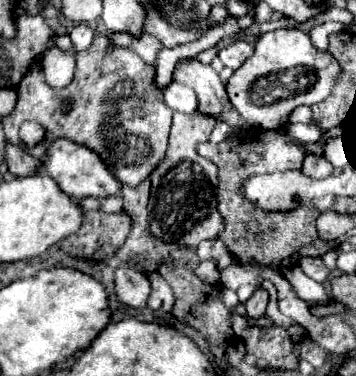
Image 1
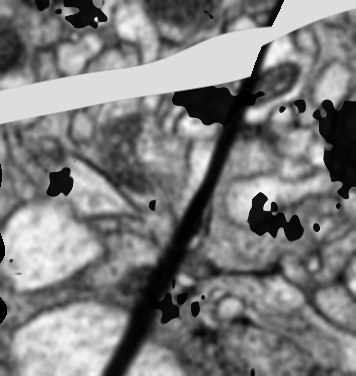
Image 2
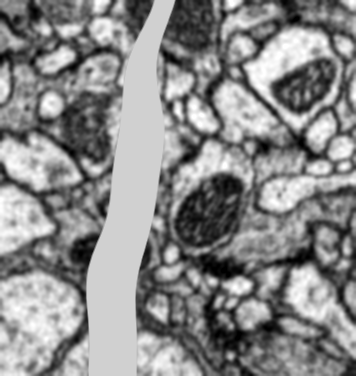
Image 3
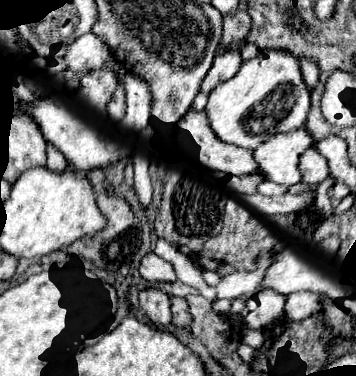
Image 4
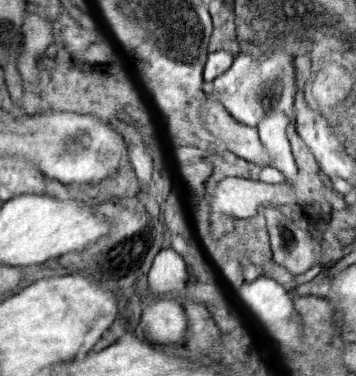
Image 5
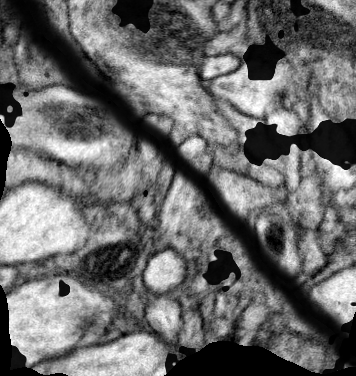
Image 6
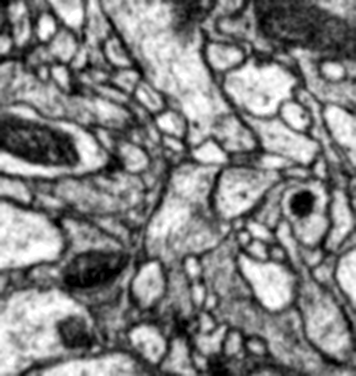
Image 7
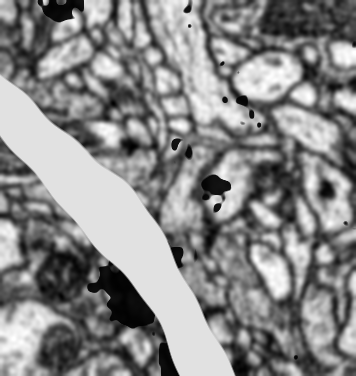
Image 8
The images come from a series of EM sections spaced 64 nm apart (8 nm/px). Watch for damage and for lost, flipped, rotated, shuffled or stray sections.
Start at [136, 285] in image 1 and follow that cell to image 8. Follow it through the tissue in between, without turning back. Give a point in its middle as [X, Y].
[137, 342]

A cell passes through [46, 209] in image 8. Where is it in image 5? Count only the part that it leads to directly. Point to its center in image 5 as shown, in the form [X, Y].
[57, 190]

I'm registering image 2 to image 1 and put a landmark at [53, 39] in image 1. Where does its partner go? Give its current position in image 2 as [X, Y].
[65, 33]

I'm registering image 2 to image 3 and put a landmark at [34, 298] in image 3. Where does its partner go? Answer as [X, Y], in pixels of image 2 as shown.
[77, 332]

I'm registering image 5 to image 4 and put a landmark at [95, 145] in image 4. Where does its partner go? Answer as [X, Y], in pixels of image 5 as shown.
[92, 166]

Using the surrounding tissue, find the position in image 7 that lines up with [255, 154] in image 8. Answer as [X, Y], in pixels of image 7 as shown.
[247, 174]

